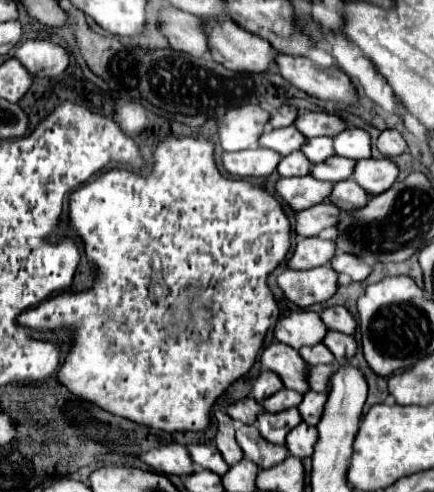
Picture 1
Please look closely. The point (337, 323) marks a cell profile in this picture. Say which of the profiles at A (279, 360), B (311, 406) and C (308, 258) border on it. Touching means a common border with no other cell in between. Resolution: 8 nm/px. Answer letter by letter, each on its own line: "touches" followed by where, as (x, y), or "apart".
A: apart
B: apart
C: apart

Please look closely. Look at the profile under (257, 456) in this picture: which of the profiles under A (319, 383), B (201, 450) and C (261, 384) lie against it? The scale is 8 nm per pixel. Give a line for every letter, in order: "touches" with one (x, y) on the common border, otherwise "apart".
A: apart
B: apart
C: apart

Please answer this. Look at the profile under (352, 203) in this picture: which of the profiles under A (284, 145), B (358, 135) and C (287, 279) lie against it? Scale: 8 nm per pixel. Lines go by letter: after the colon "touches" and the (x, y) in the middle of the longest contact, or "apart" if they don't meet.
A: apart
B: apart
C: apart

